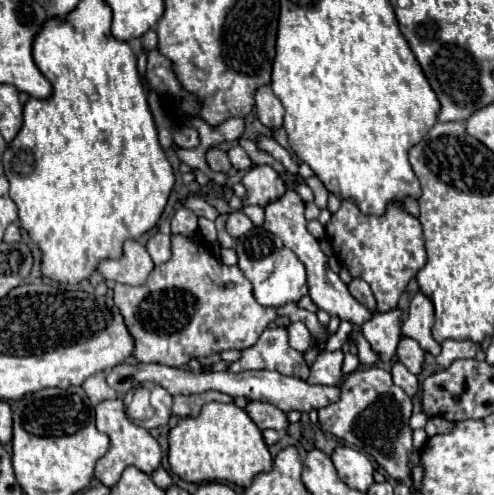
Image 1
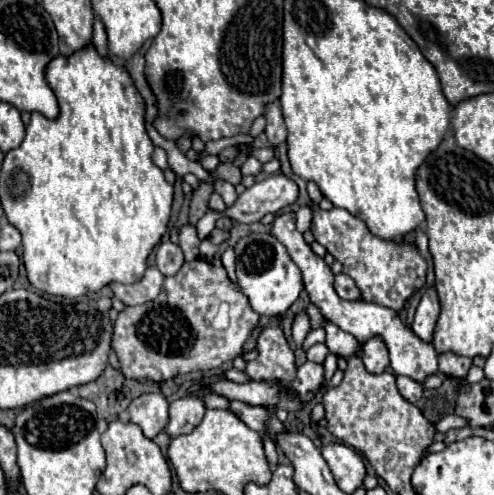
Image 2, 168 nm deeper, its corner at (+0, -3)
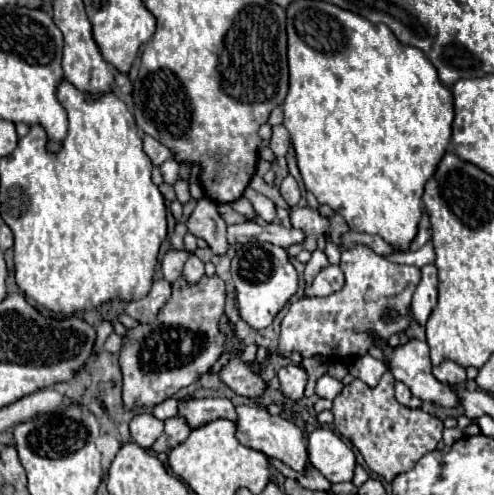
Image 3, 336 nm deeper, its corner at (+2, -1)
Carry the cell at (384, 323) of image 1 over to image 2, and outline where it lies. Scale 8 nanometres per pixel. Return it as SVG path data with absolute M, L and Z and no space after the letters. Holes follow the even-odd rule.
M372 336L372 340L366 340L362 344L362 360L370 374L382 374L390 360L388 360L388 348L384 348L384 340L380 336Z

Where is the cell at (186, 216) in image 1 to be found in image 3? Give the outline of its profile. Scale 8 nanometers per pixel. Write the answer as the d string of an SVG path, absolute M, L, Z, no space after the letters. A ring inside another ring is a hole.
M192 254L192 256L188 258L186 266L184 266L184 278L186 278L186 282L194 284L194 282L198 282L202 276L204 276L204 264L200 262L200 258L198 258L196 254Z

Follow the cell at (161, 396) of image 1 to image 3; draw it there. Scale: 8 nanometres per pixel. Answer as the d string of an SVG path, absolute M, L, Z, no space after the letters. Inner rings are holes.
M150 412L148 414L138 414L132 422L130 422L130 436L132 440L142 446L142 448L150 448L156 438L162 434L164 430L164 422L160 422L158 418L154 418Z

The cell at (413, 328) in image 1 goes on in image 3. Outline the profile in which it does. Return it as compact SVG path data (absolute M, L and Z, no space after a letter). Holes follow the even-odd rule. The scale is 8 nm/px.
M426 264L422 268L422 282L418 284L412 300L412 316L418 324L424 324L436 306L438 298L438 268L434 264Z

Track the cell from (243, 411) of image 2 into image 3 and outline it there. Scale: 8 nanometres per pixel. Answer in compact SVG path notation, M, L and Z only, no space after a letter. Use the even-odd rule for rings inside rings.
M190 398L178 404L178 416L186 418L188 426L194 430L218 418L226 418L234 422L236 410L232 402L226 398Z

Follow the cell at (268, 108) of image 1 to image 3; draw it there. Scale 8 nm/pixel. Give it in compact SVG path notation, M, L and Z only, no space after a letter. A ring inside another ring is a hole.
M274 126L272 128L272 140L270 140L270 148L276 156L284 156L290 148L290 134L284 126Z

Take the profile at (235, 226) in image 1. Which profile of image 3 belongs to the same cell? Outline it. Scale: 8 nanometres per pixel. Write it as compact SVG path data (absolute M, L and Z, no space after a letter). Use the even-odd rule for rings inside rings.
M198 202L192 216L186 220L188 232L196 238L204 238L214 254L224 256L228 252L226 242L226 222L218 214L218 208L214 202Z

